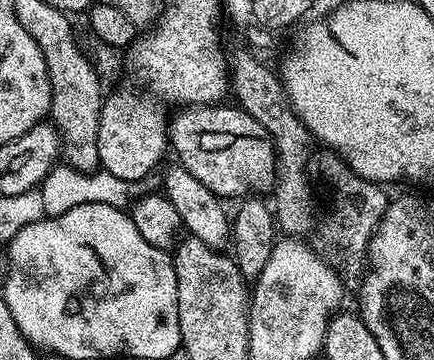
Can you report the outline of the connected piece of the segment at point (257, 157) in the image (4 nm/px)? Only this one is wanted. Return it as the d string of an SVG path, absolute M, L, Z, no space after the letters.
M186 106L175 120L173 117L169 121L168 144L178 155L177 163L188 169L192 178L200 178L219 198L269 193L274 187L278 158L268 130L243 108L222 107Z

